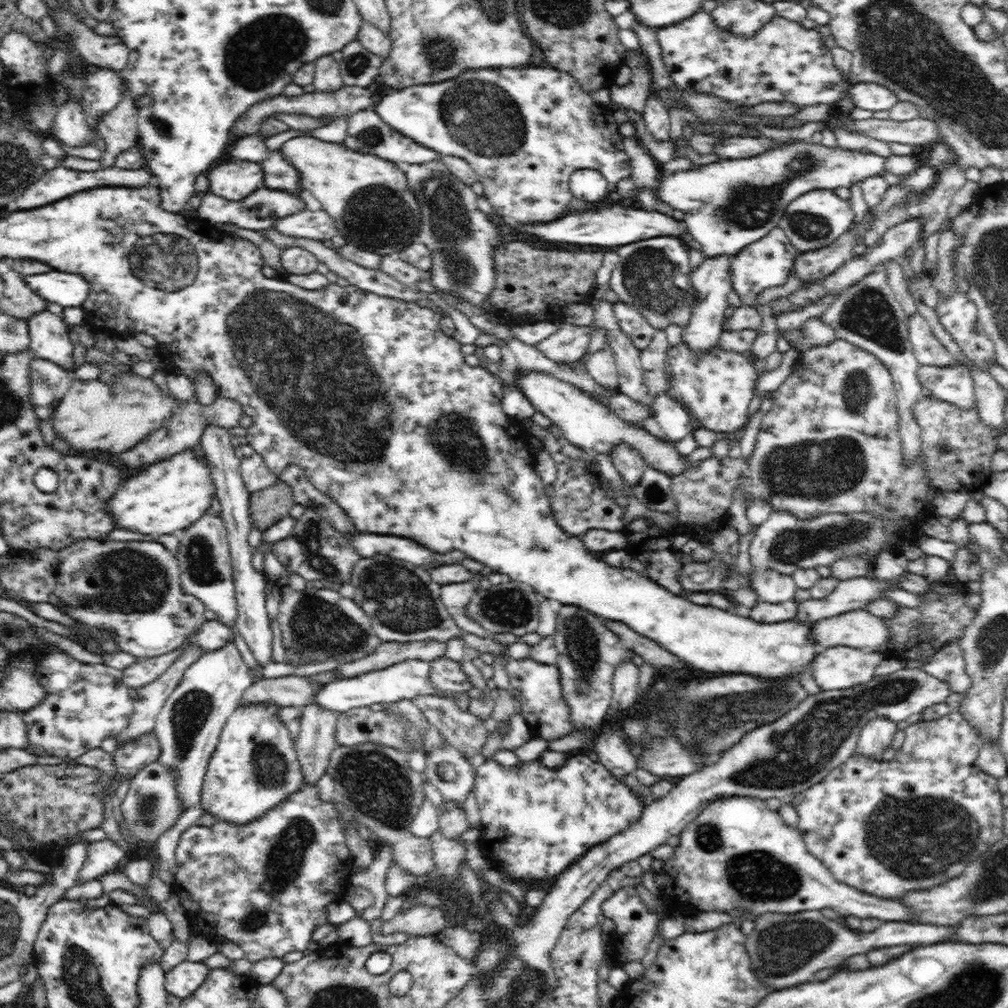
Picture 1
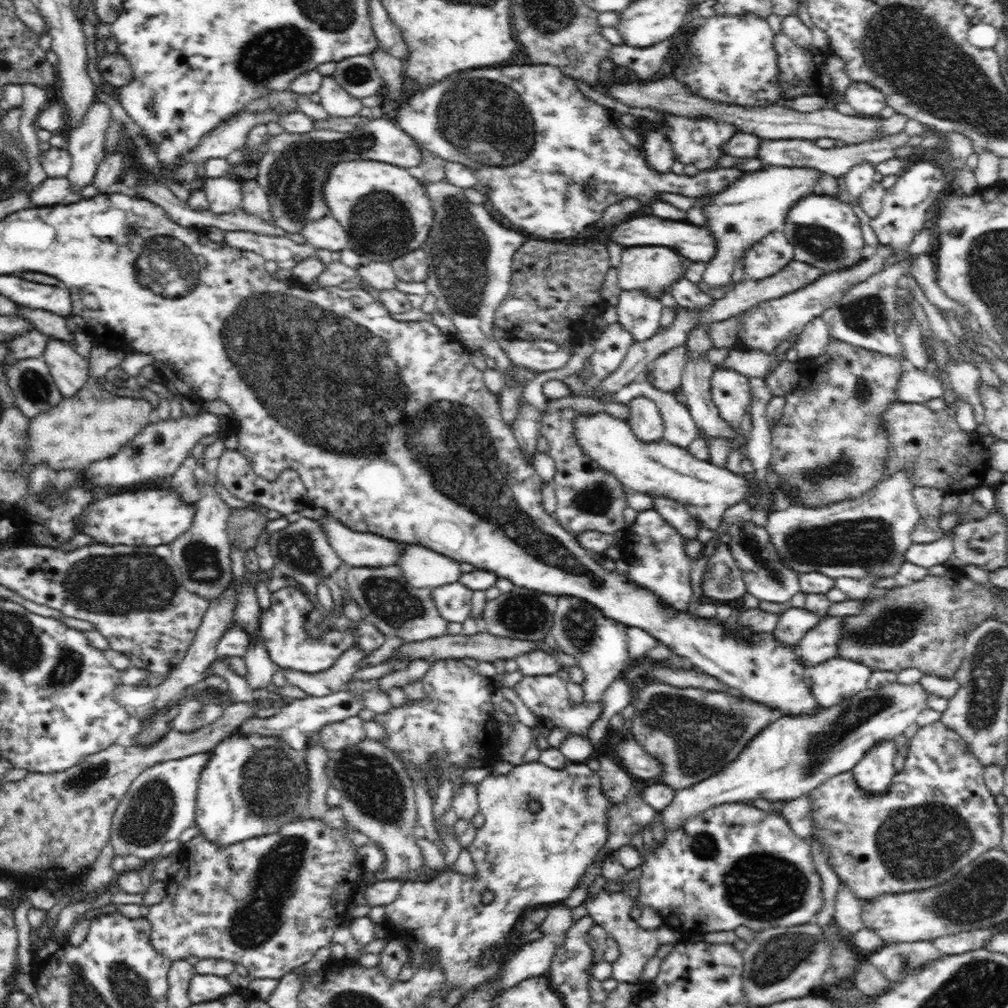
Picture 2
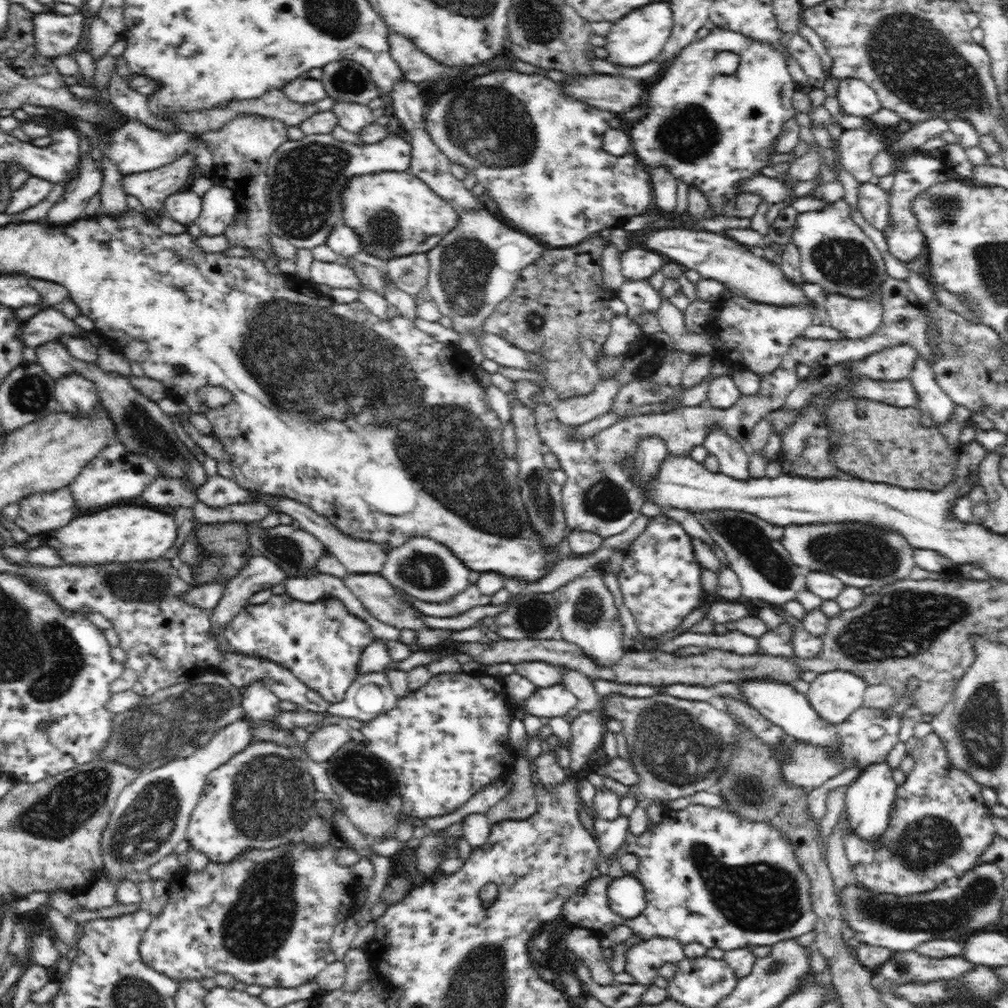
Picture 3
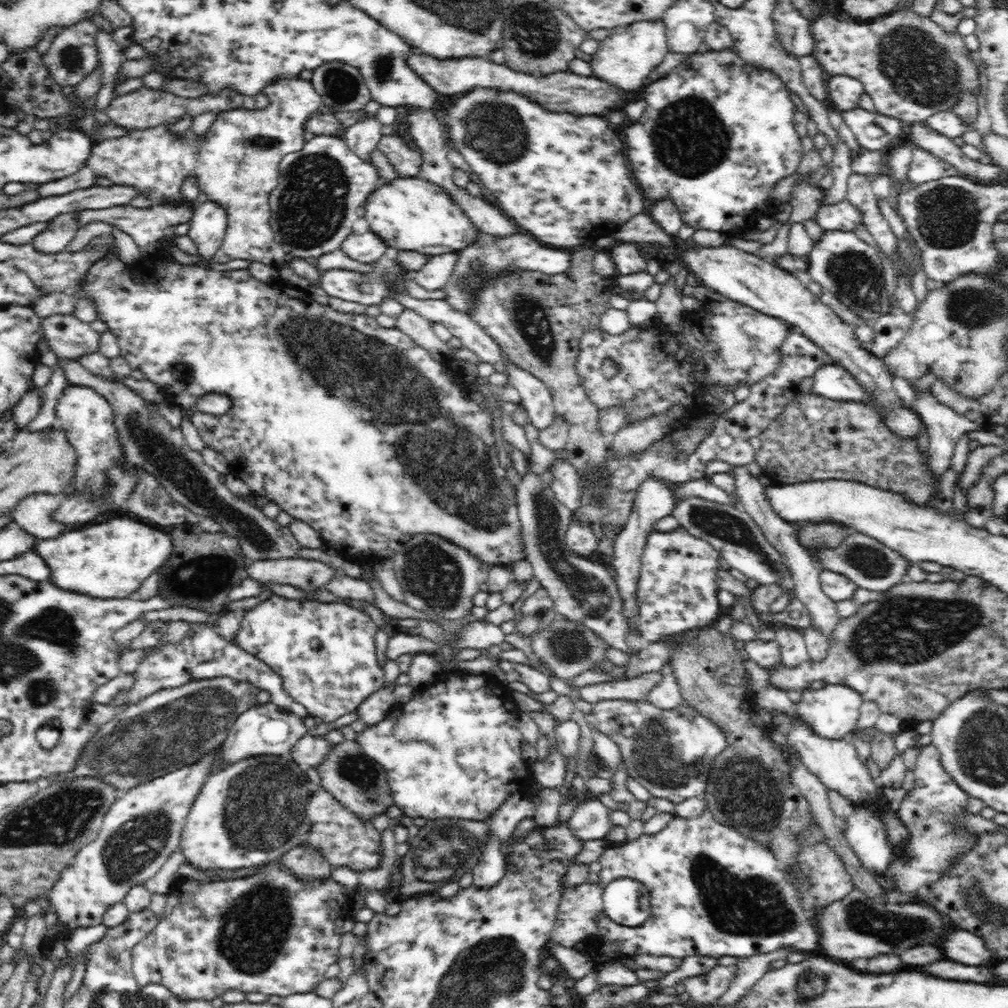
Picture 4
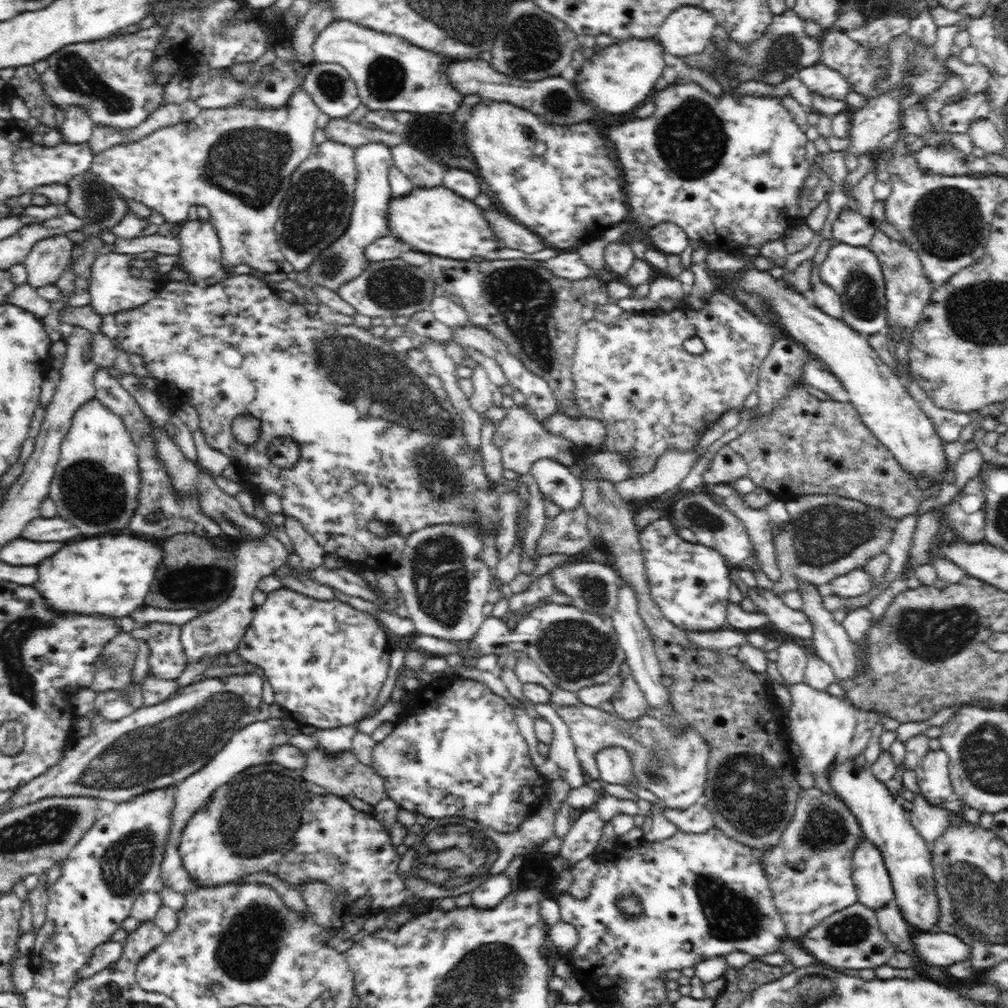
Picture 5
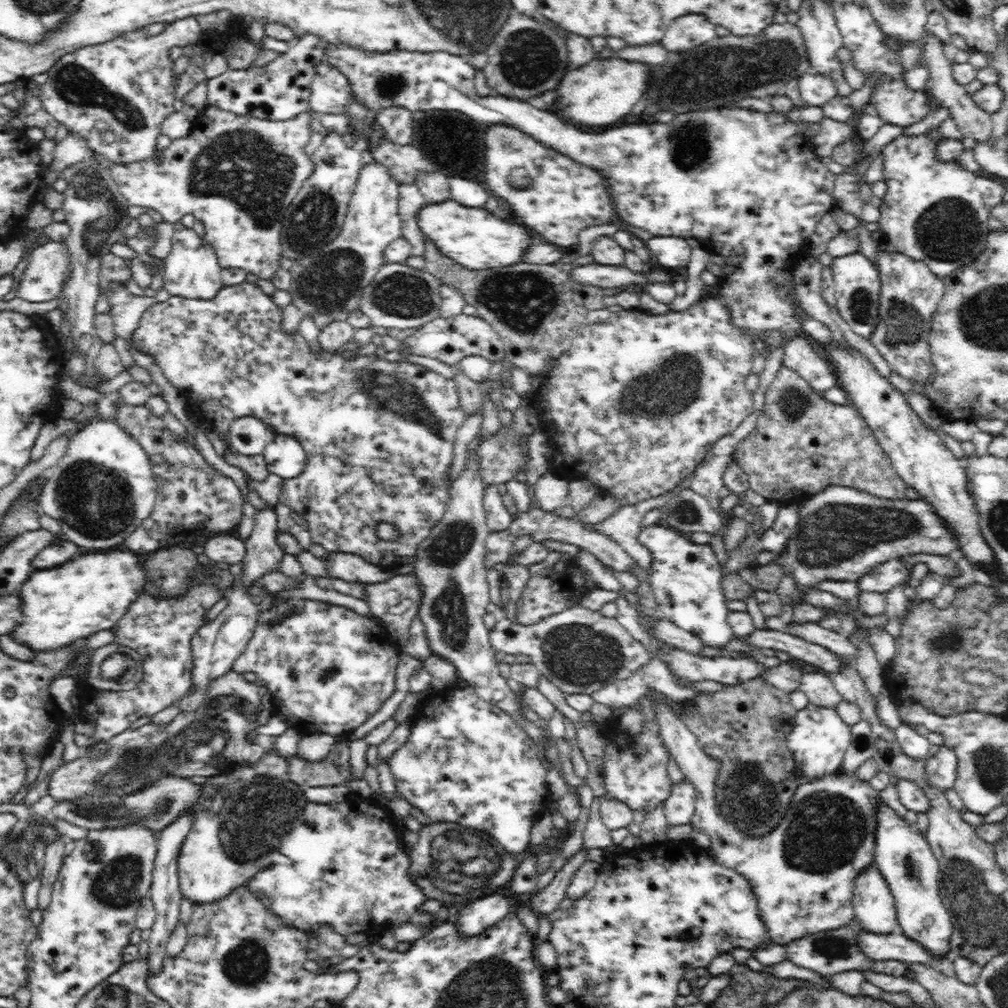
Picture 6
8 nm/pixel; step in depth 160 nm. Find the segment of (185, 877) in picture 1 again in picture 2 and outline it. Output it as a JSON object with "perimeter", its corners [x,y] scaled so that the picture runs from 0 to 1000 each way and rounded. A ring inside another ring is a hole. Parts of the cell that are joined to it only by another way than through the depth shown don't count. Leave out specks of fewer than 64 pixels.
{"perimeter":[[[299,813],[284,817],[272,825],[272,827],[264,827],[264,829],[256,829],[256,831],[246,831],[240,835],[226,837],[226,839],[217,839],[201,829],[195,827],[188,835],[182,838],[179,845],[180,867],[174,872],[166,875],[166,888],[157,897],[147,899],[148,906],[146,912],[150,915],[150,936],[153,942],[164,948],[170,954],[173,952],[186,952],[188,948],[194,950],[220,950],[220,952],[228,952],[228,954],[240,956],[250,970],[270,970],[278,972],[284,966],[290,965],[292,960],[303,958],[306,956],[317,940],[325,939],[331,929],[334,920],[341,916],[345,902],[348,899],[346,889],[351,881],[351,874],[357,873],[359,860],[353,856],[353,844],[355,843],[335,822],[329,822],[321,817],[317,813]]]}

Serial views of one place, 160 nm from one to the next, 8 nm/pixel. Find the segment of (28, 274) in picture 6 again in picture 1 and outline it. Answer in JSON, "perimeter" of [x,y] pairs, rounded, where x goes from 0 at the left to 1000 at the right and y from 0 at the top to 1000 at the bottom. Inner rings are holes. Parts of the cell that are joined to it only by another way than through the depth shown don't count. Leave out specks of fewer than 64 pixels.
{"perimeter":[[[101,66],[90,67],[81,89],[83,118],[91,130],[96,130],[102,113],[107,113],[122,99],[119,72]]]}

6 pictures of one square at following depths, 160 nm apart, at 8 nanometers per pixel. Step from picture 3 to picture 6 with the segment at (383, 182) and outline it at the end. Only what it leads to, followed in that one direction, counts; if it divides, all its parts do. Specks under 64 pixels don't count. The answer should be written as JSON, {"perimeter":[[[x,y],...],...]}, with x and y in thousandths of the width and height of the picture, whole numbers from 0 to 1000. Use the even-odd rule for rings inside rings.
{"perimeter":[[[449,197],[425,203],[415,210],[415,225],[427,239],[451,261],[466,268],[484,268],[514,263],[528,242],[530,231],[522,226],[496,218],[482,207],[460,205]]]}

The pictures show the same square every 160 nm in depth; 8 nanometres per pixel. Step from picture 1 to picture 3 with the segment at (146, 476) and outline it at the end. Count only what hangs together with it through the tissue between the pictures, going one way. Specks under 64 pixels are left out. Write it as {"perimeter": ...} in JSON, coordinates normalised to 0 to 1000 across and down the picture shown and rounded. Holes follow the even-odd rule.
{"perimeter":[[[132,497],[95,505],[94,509],[79,508],[65,522],[50,529],[50,535],[43,541],[60,547],[65,561],[101,563],[110,559],[141,559],[159,555],[171,544],[176,532],[177,523],[171,508],[147,504]]]}

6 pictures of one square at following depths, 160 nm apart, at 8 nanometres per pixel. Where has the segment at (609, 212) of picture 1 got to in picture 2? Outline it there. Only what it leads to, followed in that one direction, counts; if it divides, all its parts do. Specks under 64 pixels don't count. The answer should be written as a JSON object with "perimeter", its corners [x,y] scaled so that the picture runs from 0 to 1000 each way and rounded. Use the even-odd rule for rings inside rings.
{"perimeter":[[[635,214],[635,216],[627,216],[617,222],[603,225],[603,230],[605,232],[597,237],[613,241],[619,246],[621,244],[663,244],[663,246],[671,248],[679,257],[683,256],[688,261],[697,260],[700,262],[710,252],[710,237],[695,221],[687,224],[687,222],[677,222],[677,220],[669,220],[669,218],[657,220],[651,214]],[[605,226],[609,226],[609,228],[605,230]]]}

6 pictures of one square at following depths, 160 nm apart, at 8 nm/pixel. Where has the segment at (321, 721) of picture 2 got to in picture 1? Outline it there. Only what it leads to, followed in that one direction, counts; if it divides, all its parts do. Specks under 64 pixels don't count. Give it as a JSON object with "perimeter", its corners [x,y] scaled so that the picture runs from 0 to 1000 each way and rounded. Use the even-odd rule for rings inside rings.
{"perimeter":[[[401,655],[386,663],[370,666],[352,673],[333,674],[323,679],[312,689],[311,697],[317,702],[339,707],[347,702],[366,701],[369,698],[391,698],[395,693],[409,694],[415,689],[433,689],[433,684],[427,676],[427,658],[421,655]]]}

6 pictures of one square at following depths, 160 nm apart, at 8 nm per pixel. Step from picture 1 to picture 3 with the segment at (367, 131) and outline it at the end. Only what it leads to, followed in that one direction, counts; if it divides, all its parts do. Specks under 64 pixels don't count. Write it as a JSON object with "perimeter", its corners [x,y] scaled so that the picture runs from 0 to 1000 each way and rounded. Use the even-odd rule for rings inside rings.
{"perimeter":[[[389,125],[386,135],[376,142],[351,144],[336,141],[329,133],[304,134],[300,139],[292,139],[278,143],[274,151],[268,155],[265,165],[265,185],[263,187],[264,203],[268,206],[271,232],[287,238],[294,246],[313,246],[323,242],[331,224],[341,223],[339,215],[339,194],[342,181],[349,175],[359,173],[375,173],[375,171],[399,171],[408,162],[408,143],[403,141],[398,129]]]}

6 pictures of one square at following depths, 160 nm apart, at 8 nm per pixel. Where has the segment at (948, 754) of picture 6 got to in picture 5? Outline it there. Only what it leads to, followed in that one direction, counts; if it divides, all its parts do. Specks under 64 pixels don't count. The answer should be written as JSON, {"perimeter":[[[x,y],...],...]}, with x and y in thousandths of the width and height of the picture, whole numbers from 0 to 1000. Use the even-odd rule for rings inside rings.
{"perimeter":[[[923,744],[908,762],[913,788],[923,802],[931,802],[940,792],[947,791],[940,764],[941,752],[937,744]]]}

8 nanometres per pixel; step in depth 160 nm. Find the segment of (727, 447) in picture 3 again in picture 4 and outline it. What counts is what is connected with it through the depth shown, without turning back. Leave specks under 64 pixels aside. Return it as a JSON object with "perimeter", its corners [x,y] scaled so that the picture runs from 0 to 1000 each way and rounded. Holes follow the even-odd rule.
{"perimeter":[[[726,462],[726,469],[728,469],[728,481],[730,481],[730,491],[734,496],[735,504],[739,506],[748,518],[754,523],[754,527],[758,529],[760,536],[764,541],[772,547],[776,553],[776,560],[784,565],[786,576],[788,576],[789,593],[794,595],[800,601],[802,610],[804,610],[804,620],[810,625],[816,627],[821,631],[821,636],[825,635],[822,631],[827,627],[827,623],[834,615],[830,609],[830,604],[826,596],[815,586],[813,575],[813,563],[804,550],[800,547],[800,543],[792,537],[792,526],[786,519],[780,518],[764,501],[762,493],[758,491],[759,482],[756,481],[752,475],[742,469],[739,462]]]}

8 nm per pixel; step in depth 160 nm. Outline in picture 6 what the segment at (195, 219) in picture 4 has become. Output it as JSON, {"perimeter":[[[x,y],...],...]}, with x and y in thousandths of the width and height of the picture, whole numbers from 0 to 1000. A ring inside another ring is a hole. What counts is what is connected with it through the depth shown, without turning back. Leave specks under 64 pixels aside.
{"perimeter":[[[174,221],[171,242],[169,252],[162,258],[162,286],[169,294],[210,298],[221,285],[219,279],[221,266],[217,263],[212,247],[191,227],[186,226],[181,221]]]}

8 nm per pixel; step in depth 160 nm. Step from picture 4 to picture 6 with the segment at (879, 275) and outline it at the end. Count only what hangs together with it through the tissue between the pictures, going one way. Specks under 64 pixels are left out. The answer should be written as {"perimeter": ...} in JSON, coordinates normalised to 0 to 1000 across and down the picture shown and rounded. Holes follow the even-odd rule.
{"perimeter":[[[853,250],[826,256],[823,262],[828,282],[828,304],[833,313],[843,322],[845,329],[862,336],[867,331],[872,316],[872,296],[874,291],[874,278],[870,263],[867,263]]]}

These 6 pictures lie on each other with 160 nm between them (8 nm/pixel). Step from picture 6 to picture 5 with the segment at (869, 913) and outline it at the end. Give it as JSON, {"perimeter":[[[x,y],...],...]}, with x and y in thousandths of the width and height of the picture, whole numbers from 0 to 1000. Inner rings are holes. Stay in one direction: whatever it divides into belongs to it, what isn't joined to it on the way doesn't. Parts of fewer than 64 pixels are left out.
{"perimeter":[[[858,829],[847,841],[845,871],[850,895],[867,904],[888,891],[876,849]]]}

